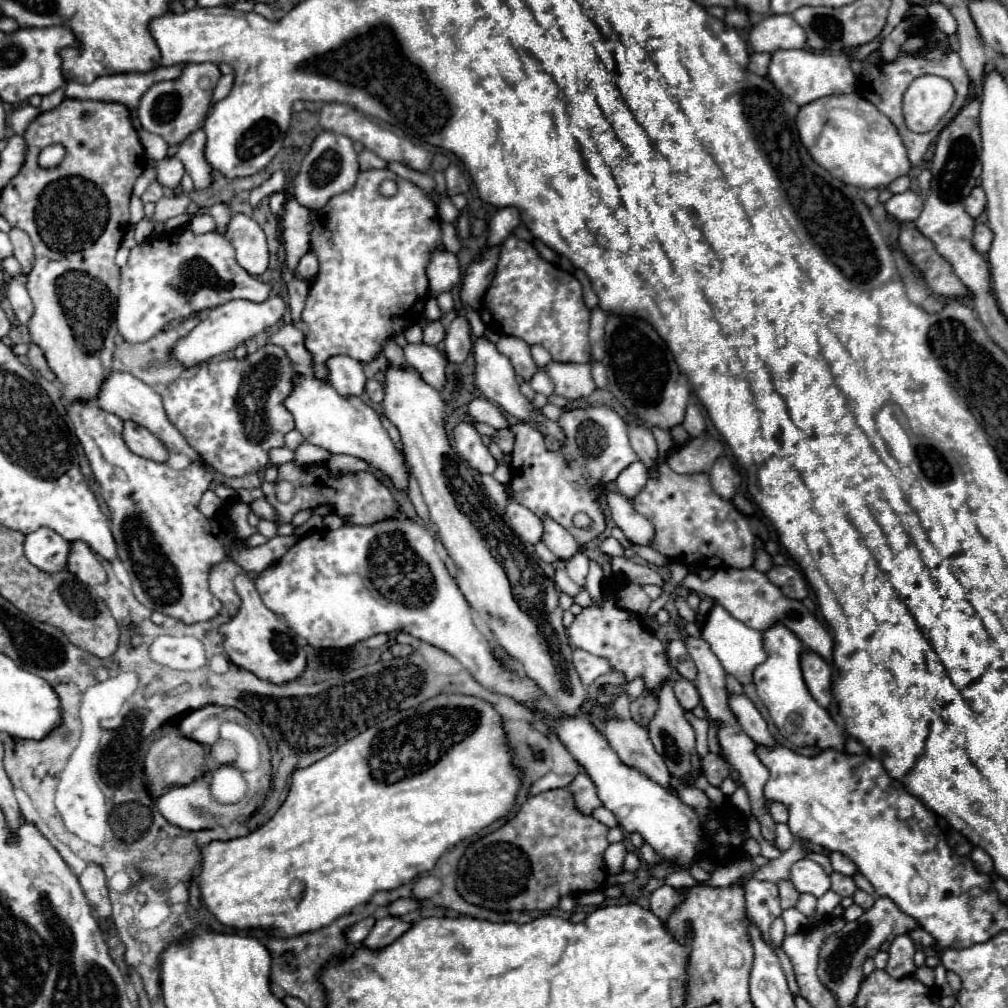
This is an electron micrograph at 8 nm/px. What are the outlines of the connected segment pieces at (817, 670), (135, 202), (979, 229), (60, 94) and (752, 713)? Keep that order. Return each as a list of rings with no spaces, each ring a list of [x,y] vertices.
[[[806,651],[802,655],[802,673],[804,681],[812,693],[812,697],[822,705],[830,707],[832,703],[832,667],[830,663],[822,663],[822,657]]]
[[[138,197],[130,199],[130,223],[136,225],[140,219],[144,217],[144,209],[142,209],[142,201]]]
[[[978,223],[974,227],[974,239],[972,239],[972,245],[978,253],[988,253],[990,251],[990,245],[992,245],[992,233],[990,233],[990,227],[984,225],[984,223]]]
[[[56,89],[54,93],[42,97],[42,105],[40,105],[40,111],[50,111],[54,107],[58,107],[60,103],[64,101],[64,89]]]
[[[730,695],[730,709],[734,711],[740,727],[762,747],[770,749],[776,745],[772,733],[768,731],[766,721],[746,695]]]

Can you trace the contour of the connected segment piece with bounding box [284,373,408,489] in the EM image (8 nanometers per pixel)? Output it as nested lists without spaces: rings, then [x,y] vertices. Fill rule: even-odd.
[[[294,373],[292,391],[284,401],[284,407],[292,413],[296,431],[300,431],[308,443],[324,447],[330,453],[346,453],[360,457],[368,461],[372,467],[384,471],[398,489],[406,489],[408,473],[404,469],[404,459],[396,451],[386,429],[380,425],[378,413],[360,397],[340,395],[330,385],[330,381],[318,379],[314,373]]]

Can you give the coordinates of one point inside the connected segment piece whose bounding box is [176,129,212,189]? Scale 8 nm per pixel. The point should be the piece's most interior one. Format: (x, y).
(191, 153)

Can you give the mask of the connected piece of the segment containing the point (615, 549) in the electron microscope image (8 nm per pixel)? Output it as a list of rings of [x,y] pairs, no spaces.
[[[606,537],[600,543],[600,551],[602,553],[608,553],[608,555],[622,555],[622,545],[614,537]]]

